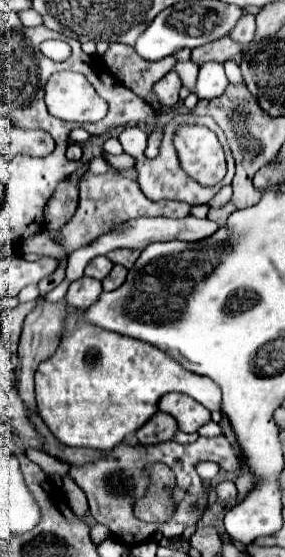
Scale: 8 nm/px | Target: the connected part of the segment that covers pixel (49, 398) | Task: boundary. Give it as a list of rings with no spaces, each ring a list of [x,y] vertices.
[[[69,310],[65,318],[65,330],[61,336],[61,344],[51,358],[41,362],[35,374],[35,396],[37,396],[37,412],[41,414],[47,428],[53,436],[65,446],[81,446],[93,450],[111,450],[123,442],[127,434],[133,434],[141,428],[155,412],[157,402],[167,392],[183,392],[197,402],[201,402],[209,410],[219,410],[221,406],[221,390],[207,376],[197,376],[185,370],[175,358],[169,358],[163,350],[157,350],[153,344],[101,330],[93,324],[75,324],[81,322],[81,310]]]

